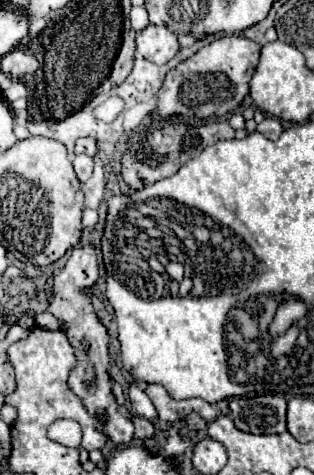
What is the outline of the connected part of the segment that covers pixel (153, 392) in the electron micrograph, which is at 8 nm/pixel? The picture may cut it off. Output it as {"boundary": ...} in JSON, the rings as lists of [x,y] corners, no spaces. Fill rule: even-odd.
{"boundary":[[[150,384],[150,386],[146,388],[146,394],[148,394],[148,398],[152,400],[152,404],[156,406],[158,416],[160,416],[162,420],[170,422],[170,424],[186,418],[186,416],[192,414],[192,412],[196,412],[198,416],[202,416],[206,422],[216,420],[214,408],[212,408],[208,402],[200,400],[200,398],[174,400],[174,398],[170,398],[170,394],[168,394],[160,384]]]}

